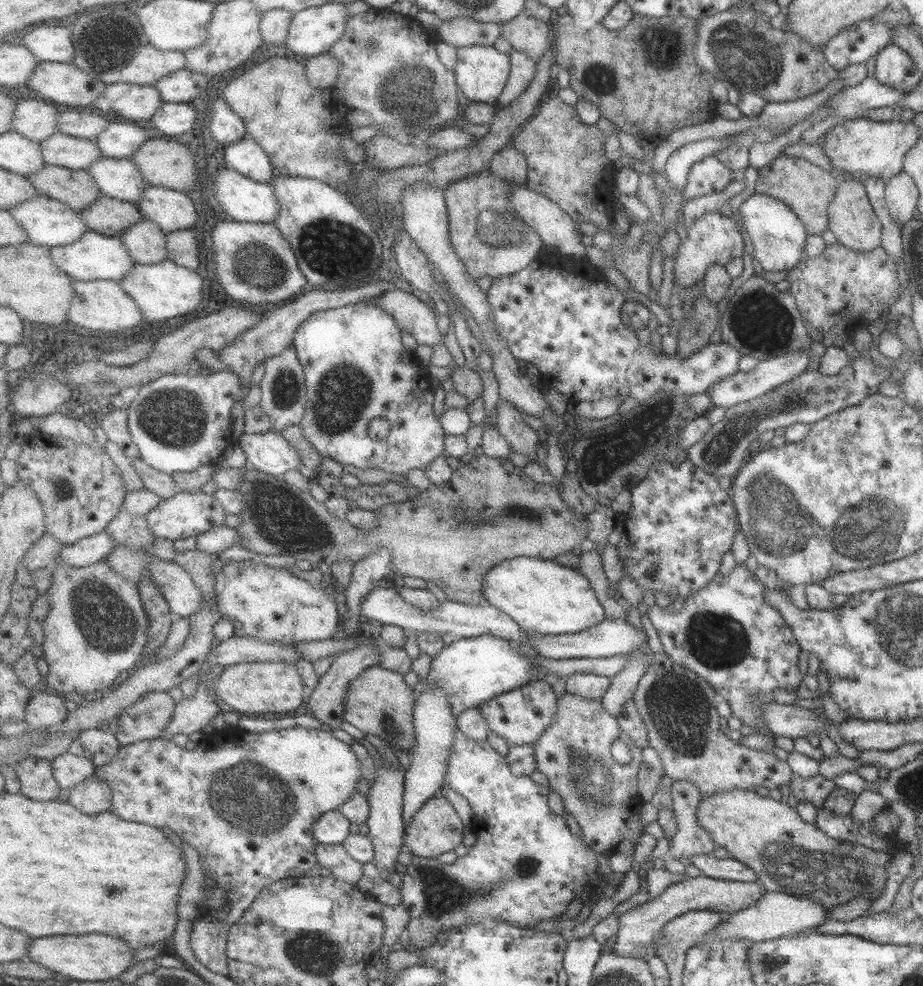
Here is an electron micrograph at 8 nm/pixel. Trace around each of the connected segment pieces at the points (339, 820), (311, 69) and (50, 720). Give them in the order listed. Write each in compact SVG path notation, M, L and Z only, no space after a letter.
M340 809L327 812L315 825L316 838L322 844L344 844L356 830L354 823Z
M324 53L323 55L306 59L306 64L311 83L316 88L332 88L338 84L343 60L334 53Z
M38 691L28 708L27 723L36 728L60 727L68 721L70 710L65 698L55 691Z

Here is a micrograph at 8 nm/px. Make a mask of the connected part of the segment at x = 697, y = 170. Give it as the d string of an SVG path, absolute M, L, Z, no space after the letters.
M714 158L696 164L690 171L683 197L689 201L702 195L724 190L732 181L730 175L731 171L725 165L716 163Z

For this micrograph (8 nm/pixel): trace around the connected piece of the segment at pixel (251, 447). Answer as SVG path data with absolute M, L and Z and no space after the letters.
M265 432L260 434L244 433L240 439L243 449L249 456L252 468L268 474L283 477L289 470L296 470L302 464L302 456L290 441L280 432Z

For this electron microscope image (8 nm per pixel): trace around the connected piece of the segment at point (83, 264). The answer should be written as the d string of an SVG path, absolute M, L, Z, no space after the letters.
M91 230L82 240L68 246L52 248L58 267L76 281L124 280L137 267L137 260L120 237L105 236Z

